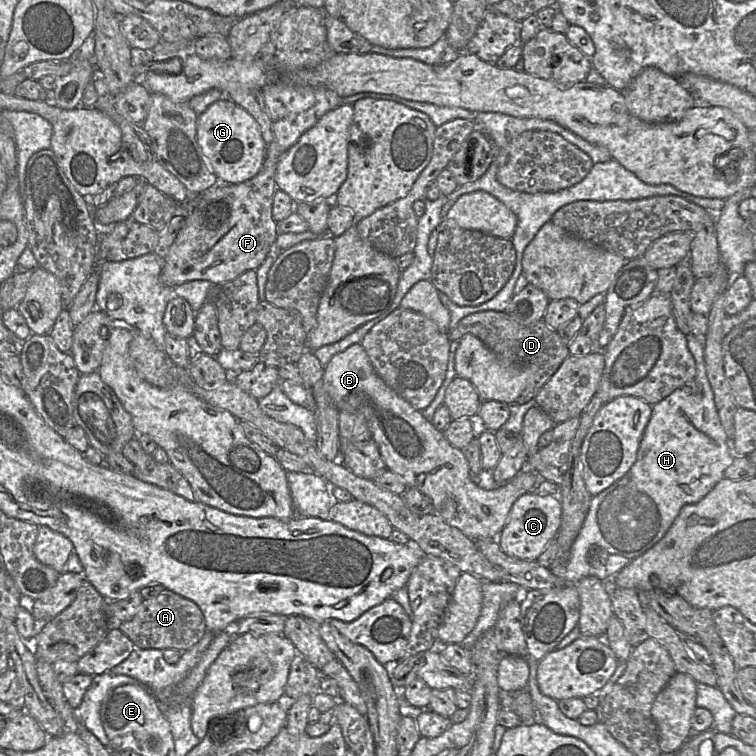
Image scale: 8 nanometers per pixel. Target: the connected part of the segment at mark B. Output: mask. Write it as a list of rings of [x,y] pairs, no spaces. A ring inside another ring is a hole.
[[[354,344],[334,355],[324,367],[323,382],[339,411],[365,417],[371,439],[377,444],[386,468],[400,477],[407,488],[416,488],[428,496],[433,502],[434,514],[472,541],[497,540],[514,502],[546,481],[535,471],[524,469],[496,489],[478,487],[471,479],[462,451],[451,446],[443,432],[436,430],[420,411],[382,380],[361,344]]]

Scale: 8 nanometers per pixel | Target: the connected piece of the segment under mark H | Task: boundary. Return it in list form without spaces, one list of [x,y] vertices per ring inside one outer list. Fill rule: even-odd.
[[[693,334],[686,336],[687,347],[696,365],[691,382],[702,390],[702,396],[691,394],[689,384],[674,390],[669,396],[652,405],[651,418],[642,435],[636,461],[630,470],[617,482],[591,498],[588,514],[573,543],[567,562],[557,559],[550,566],[550,572],[571,585],[586,577],[596,577],[597,568],[587,562],[587,553],[592,545],[603,547],[609,555],[619,555],[632,560],[654,546],[671,527],[681,509],[704,498],[714,486],[725,477],[725,470],[733,463],[735,455],[730,440],[720,422],[714,402],[714,393],[709,383],[704,360],[704,341]]]

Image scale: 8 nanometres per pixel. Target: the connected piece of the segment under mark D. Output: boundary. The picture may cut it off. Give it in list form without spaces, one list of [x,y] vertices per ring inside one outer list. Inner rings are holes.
[[[492,310],[470,314],[461,319],[454,330],[449,331],[450,341],[459,341],[466,334],[477,337],[505,365],[530,368],[531,383],[517,398],[515,404],[523,405],[534,399],[541,388],[558,370],[569,356],[567,346],[561,341],[557,331],[548,327],[543,320],[530,325],[521,325],[505,312]]]

